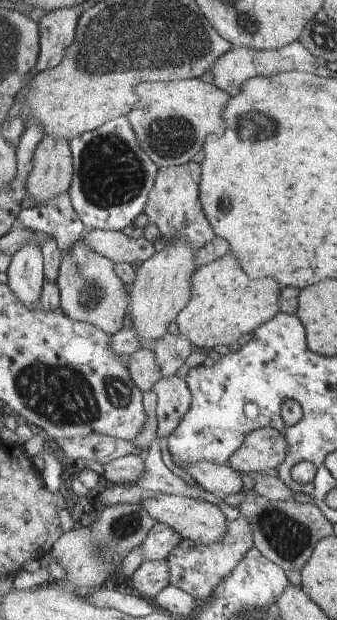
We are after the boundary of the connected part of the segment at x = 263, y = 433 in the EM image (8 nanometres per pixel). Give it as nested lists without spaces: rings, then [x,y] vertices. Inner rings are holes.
[[[273,427],[260,428],[245,435],[239,450],[228,458],[228,465],[240,473],[258,473],[277,468],[288,455],[284,431]]]

